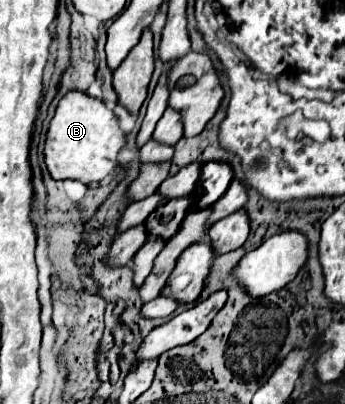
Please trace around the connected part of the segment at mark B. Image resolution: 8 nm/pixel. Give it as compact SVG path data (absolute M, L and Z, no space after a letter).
M71 91L59 101L55 117L51 119L45 143L45 163L53 179L77 179L85 185L101 183L105 177L113 175L117 155L123 145L125 135L115 113L107 109L103 101L79 91Z

